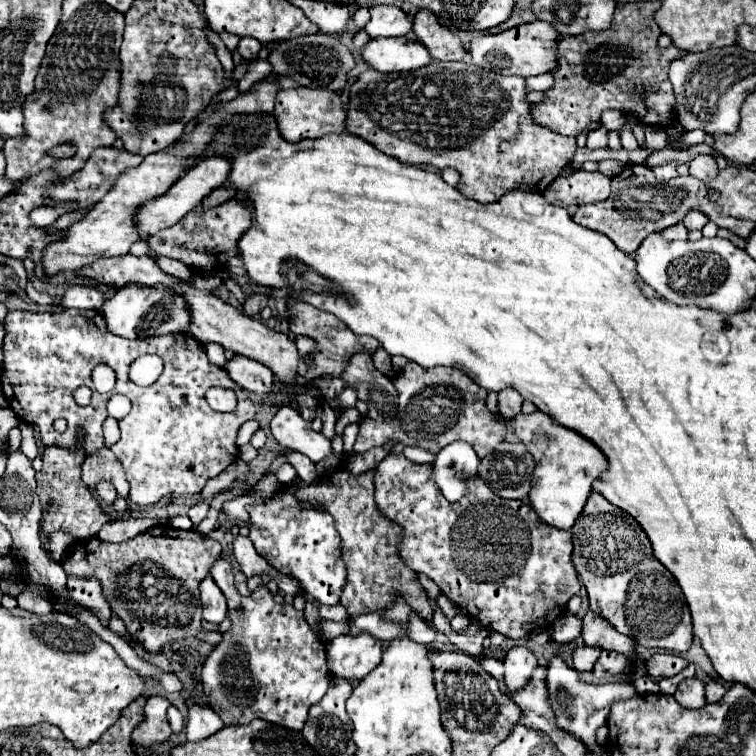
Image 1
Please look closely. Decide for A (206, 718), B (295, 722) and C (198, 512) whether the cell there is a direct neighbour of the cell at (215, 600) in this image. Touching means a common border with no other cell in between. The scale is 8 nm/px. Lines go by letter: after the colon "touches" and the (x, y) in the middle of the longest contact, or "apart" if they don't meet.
A: apart
B: touches (222, 594)
C: apart

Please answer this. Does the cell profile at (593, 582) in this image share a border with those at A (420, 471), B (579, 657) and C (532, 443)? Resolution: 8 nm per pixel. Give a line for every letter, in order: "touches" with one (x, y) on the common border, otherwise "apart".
A: touches (571, 557)
B: apart
C: touches (581, 510)

